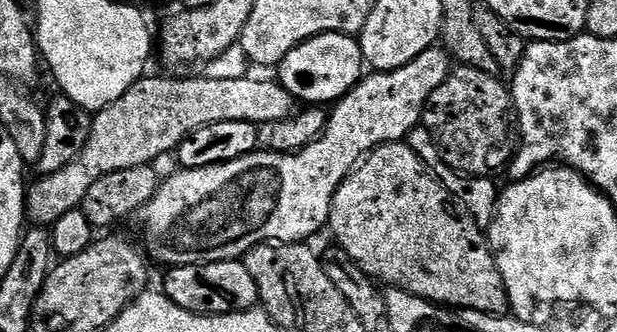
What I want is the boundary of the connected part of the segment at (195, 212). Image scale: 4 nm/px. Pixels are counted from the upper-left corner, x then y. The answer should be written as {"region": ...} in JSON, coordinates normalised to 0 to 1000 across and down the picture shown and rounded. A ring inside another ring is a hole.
{"region":[[[705,136],[695,142],[687,160],[681,160],[681,172],[674,172],[661,196],[655,196],[640,214],[616,214],[600,220],[588,232],[556,298],[540,313],[538,331],[533,337],[528,361],[528,386],[524,389],[522,407],[512,425],[506,425],[493,449],[485,455],[470,455],[467,461],[454,461],[436,449],[420,449],[410,455],[407,467],[397,467],[387,479],[378,479],[368,491],[352,491],[350,497],[337,497],[335,503],[305,503],[300,509],[284,512],[284,527],[276,527],[258,548],[253,581],[237,611],[227,639],[227,663],[230,660],[230,720],[237,729],[233,756],[238,771],[251,795],[269,792],[271,807],[290,804],[292,798],[311,798],[313,792],[348,792],[350,786],[370,786],[371,780],[391,783],[420,732],[438,732],[442,726],[451,738],[467,732],[488,732],[502,726],[502,717],[514,702],[520,684],[527,687],[535,669],[535,633],[538,630],[538,605],[541,584],[548,575],[548,563],[561,530],[580,500],[583,482],[598,467],[600,458],[619,443],[626,431],[648,431],[656,422],[658,407],[668,386],[679,380],[684,367],[684,334],[690,325],[694,292],[700,292],[700,280],[713,253],[721,244],[733,211],[733,181],[715,139]]]}

